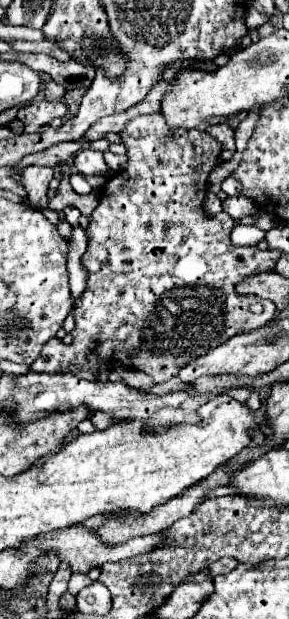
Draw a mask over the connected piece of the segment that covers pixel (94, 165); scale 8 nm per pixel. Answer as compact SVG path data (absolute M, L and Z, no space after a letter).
M81 150L75 156L75 168L85 174L85 176L95 176L95 174L105 174L109 170L109 166L103 160L103 152L95 152L95 150Z

